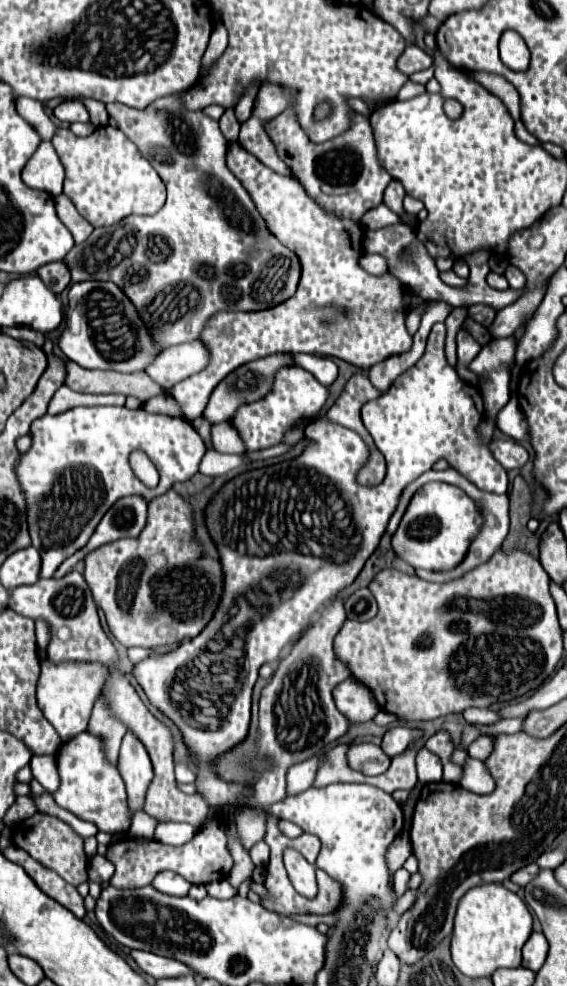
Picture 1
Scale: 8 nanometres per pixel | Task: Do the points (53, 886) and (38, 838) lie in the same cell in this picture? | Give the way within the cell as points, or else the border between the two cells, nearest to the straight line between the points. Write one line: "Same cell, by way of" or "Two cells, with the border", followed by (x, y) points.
Two cells, with the border (11, 843), (15, 847), (20, 847), (23, 851), (29, 853), (41, 865), (57, 872), (58, 876), (61, 876), (69, 885), (77, 888)

